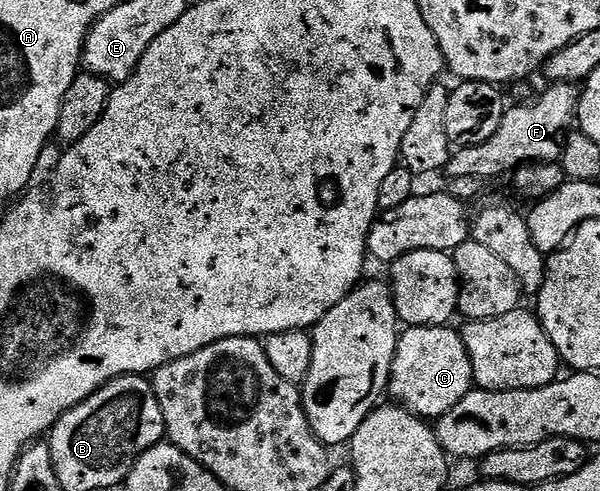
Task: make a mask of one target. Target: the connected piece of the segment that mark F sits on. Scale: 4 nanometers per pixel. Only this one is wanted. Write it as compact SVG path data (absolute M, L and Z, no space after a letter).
M551 84L548 89L548 92L541 93L532 104L508 107L507 113L501 118L501 126L497 126L497 134L493 134L489 142L481 142L481 146L458 149L451 157L449 172L463 180L491 180L494 176L503 176L506 172L514 173L529 164L553 164L562 161L567 137L577 120L581 88L578 84Z

